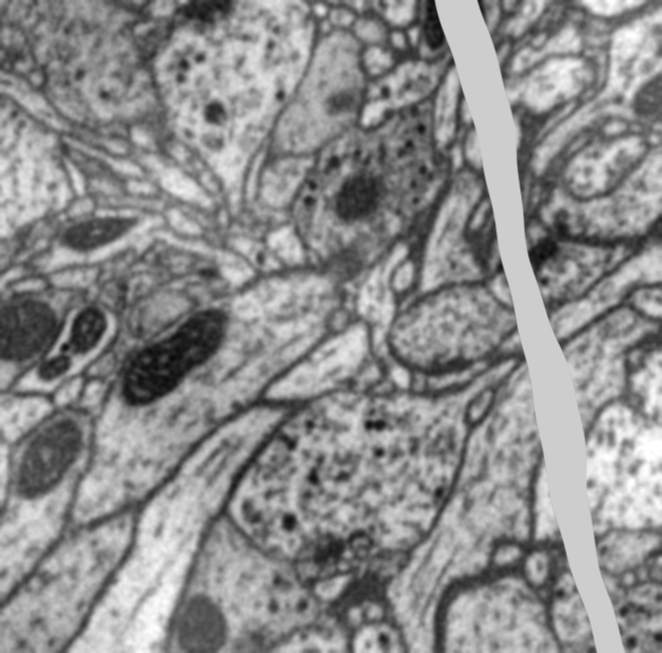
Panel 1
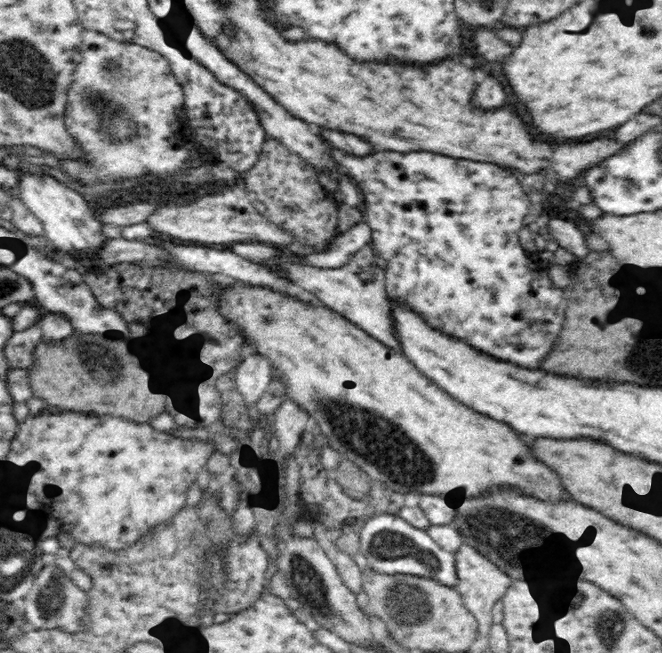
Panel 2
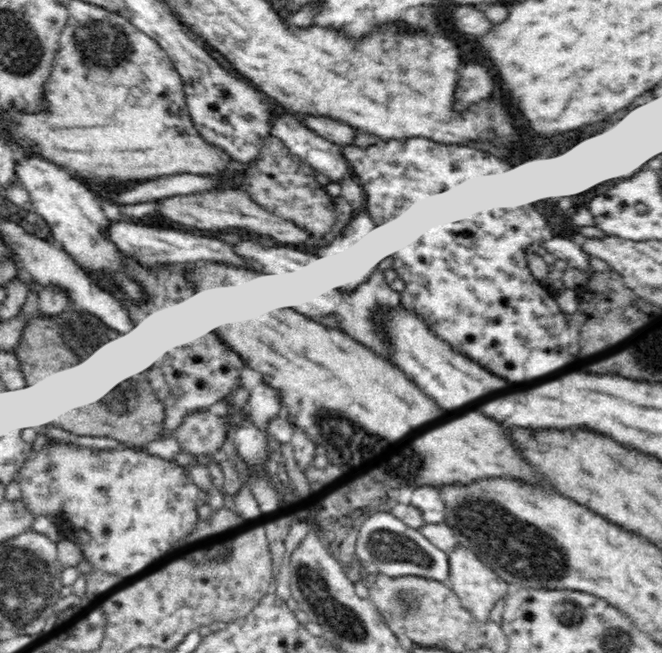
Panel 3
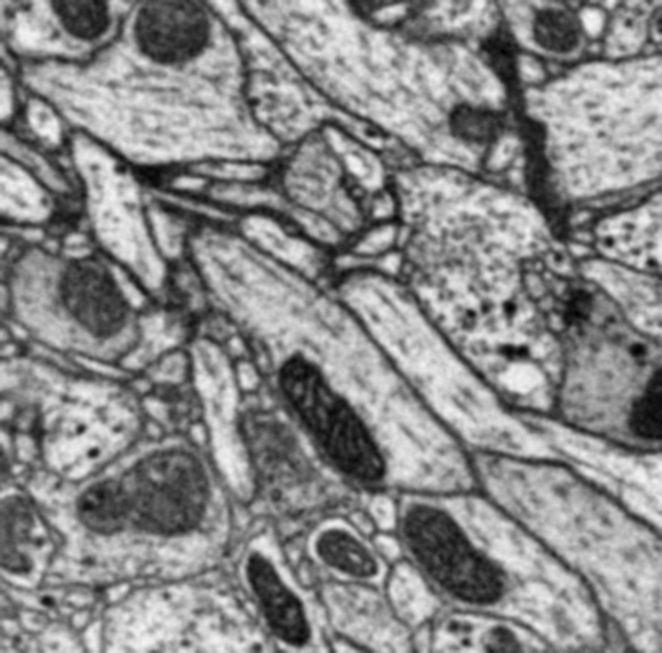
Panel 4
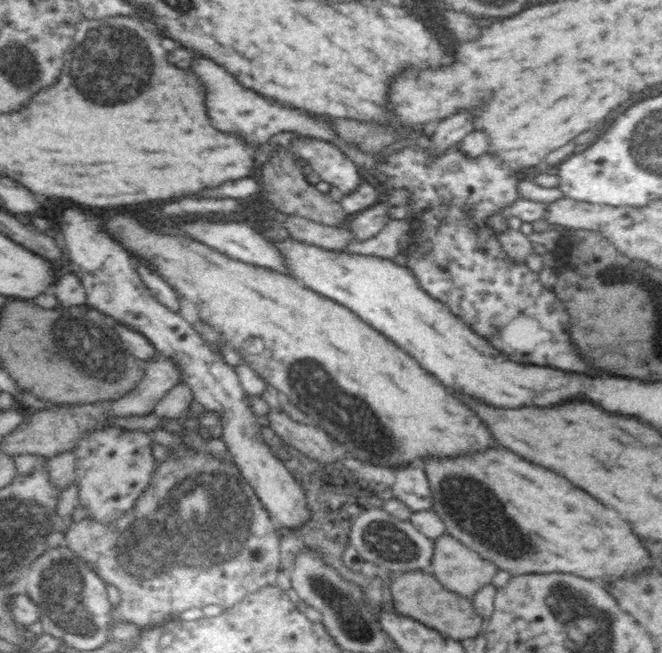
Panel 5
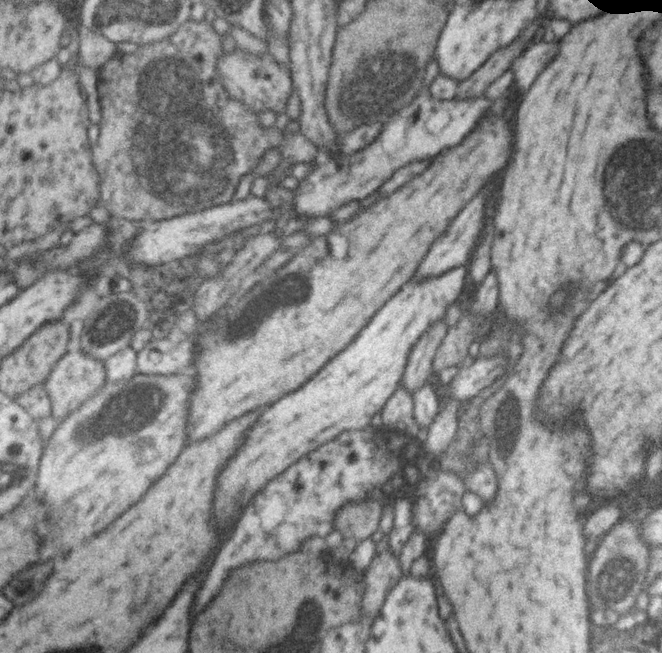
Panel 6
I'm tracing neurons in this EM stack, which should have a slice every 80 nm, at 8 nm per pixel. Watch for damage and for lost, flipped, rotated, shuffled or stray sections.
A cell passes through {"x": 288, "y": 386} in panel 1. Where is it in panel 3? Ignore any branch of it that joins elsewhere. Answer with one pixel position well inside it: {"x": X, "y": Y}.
{"x": 354, "y": 310}

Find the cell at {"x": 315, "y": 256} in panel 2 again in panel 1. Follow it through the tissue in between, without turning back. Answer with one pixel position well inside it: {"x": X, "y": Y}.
{"x": 376, "y": 304}

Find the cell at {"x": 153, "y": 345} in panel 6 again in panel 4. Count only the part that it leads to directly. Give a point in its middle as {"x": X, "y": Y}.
{"x": 382, "y": 510}

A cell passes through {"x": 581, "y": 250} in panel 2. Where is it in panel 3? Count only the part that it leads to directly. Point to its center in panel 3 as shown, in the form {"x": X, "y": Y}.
{"x": 564, "y": 248}

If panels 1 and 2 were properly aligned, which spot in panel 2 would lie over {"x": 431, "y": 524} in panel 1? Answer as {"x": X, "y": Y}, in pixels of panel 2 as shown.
{"x": 491, "y": 171}

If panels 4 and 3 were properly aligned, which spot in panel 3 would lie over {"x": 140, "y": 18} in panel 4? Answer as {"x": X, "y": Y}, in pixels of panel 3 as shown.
{"x": 67, "y": 37}

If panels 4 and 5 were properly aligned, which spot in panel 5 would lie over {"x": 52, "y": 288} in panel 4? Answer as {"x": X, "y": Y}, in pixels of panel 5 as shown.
{"x": 50, "y": 348}

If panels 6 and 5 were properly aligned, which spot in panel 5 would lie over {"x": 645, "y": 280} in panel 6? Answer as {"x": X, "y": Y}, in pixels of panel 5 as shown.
{"x": 202, "y": 36}

